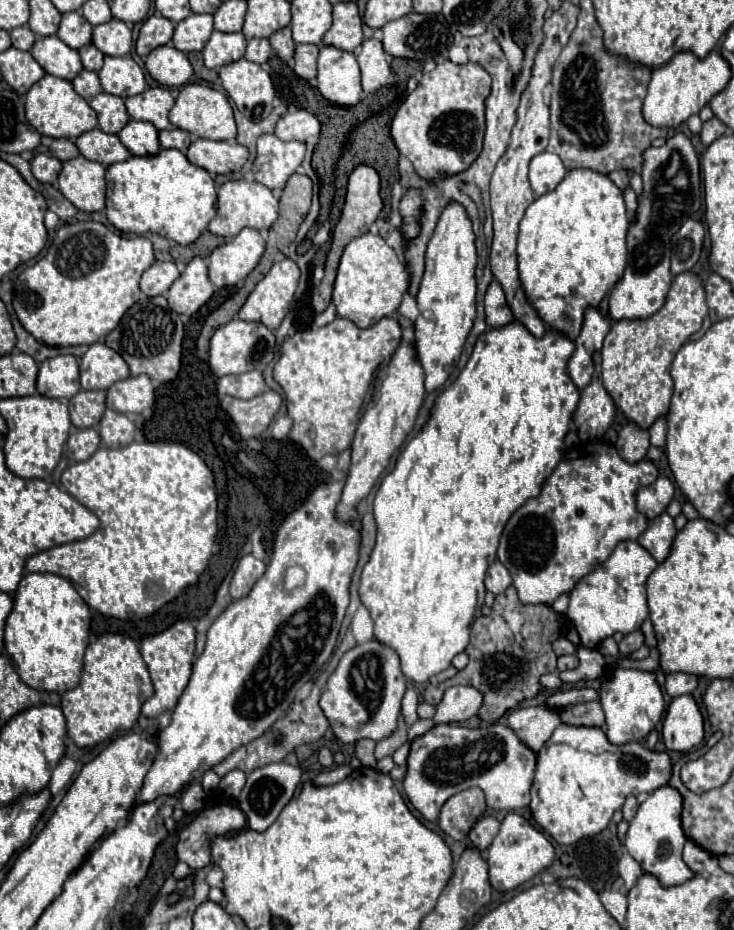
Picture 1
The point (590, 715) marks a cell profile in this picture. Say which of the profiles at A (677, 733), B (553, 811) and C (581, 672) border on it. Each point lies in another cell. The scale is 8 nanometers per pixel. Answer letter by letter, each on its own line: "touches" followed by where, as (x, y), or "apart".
A: apart
B: touches (584, 725)
C: apart

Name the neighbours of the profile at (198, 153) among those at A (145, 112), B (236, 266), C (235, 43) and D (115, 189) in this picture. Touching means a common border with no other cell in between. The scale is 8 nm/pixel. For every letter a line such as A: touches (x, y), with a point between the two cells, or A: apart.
A: apart
B: apart
C: apart
D: touches (199, 166)

